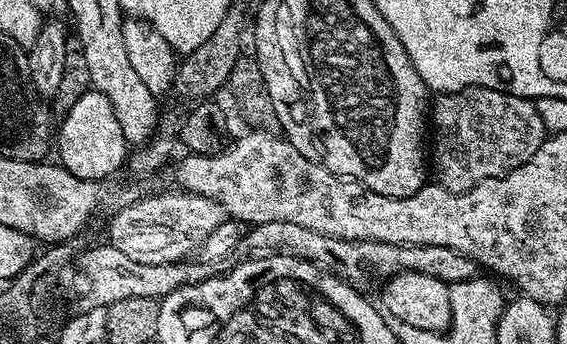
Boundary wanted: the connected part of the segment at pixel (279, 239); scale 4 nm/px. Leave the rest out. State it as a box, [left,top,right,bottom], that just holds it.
[74,220,480,311]

